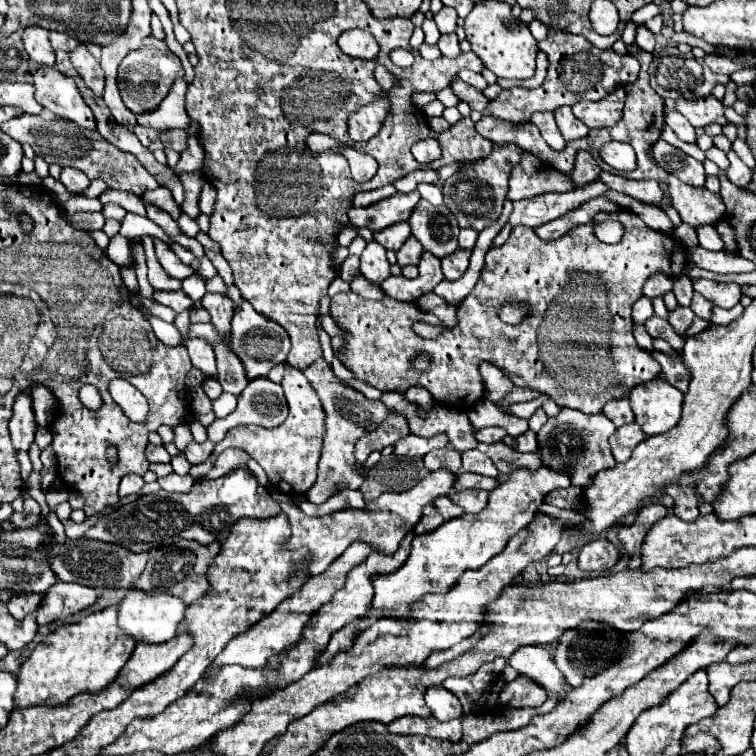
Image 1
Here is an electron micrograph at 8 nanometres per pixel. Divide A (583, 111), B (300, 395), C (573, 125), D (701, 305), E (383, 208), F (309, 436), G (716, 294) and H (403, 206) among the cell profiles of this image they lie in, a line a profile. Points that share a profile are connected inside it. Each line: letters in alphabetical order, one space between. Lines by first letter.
A
B F
C
D
E H
G

